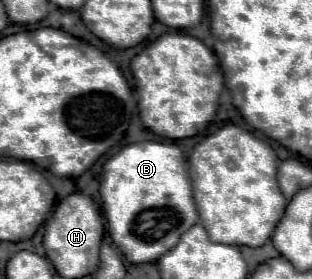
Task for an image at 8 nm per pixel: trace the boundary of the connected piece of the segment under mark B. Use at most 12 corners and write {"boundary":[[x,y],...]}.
{"boundary":[[123,147],[99,193],[131,263],[157,261],[199,219],[183,153]]}

